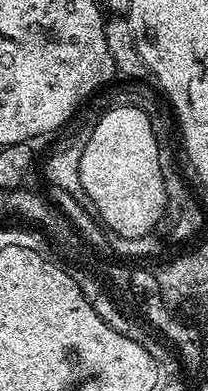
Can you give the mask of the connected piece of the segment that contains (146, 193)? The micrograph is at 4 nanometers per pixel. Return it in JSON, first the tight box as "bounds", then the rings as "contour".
{"bounds":[80,107,167,238],"contour":[[[115,107],[96,121],[91,136],[83,143],[80,177],[108,232],[123,238],[145,238],[162,224],[167,194],[161,177],[160,150],[151,115],[139,107]]]}

